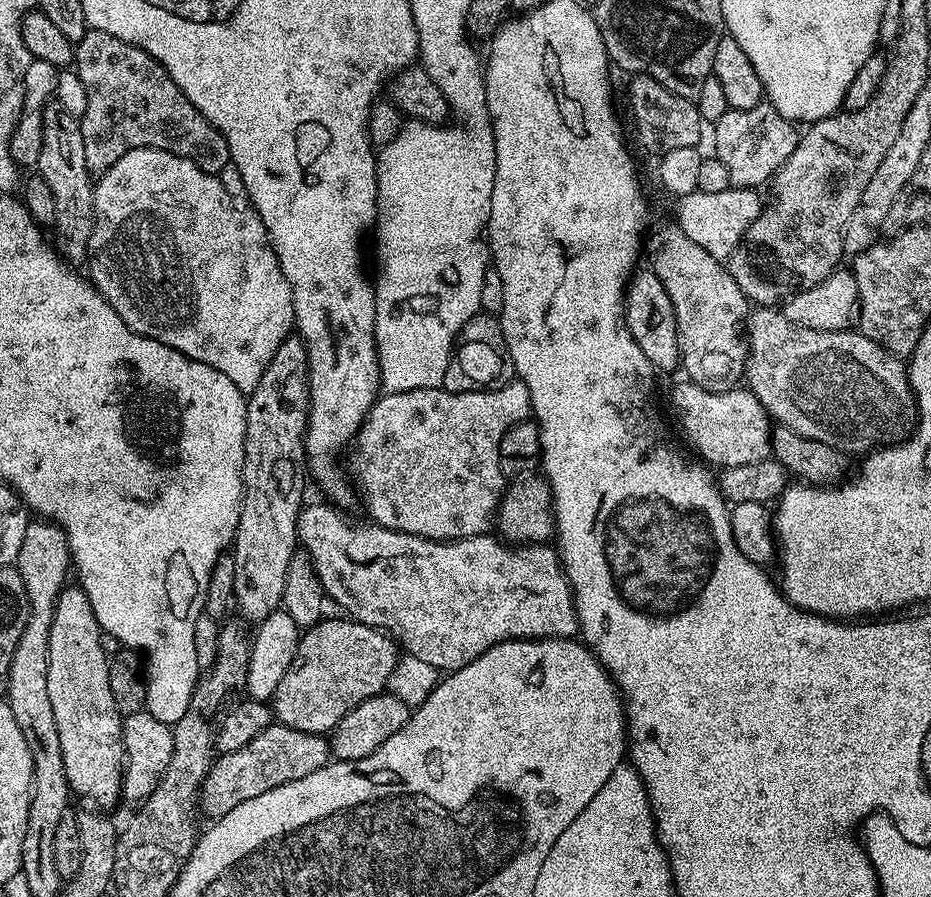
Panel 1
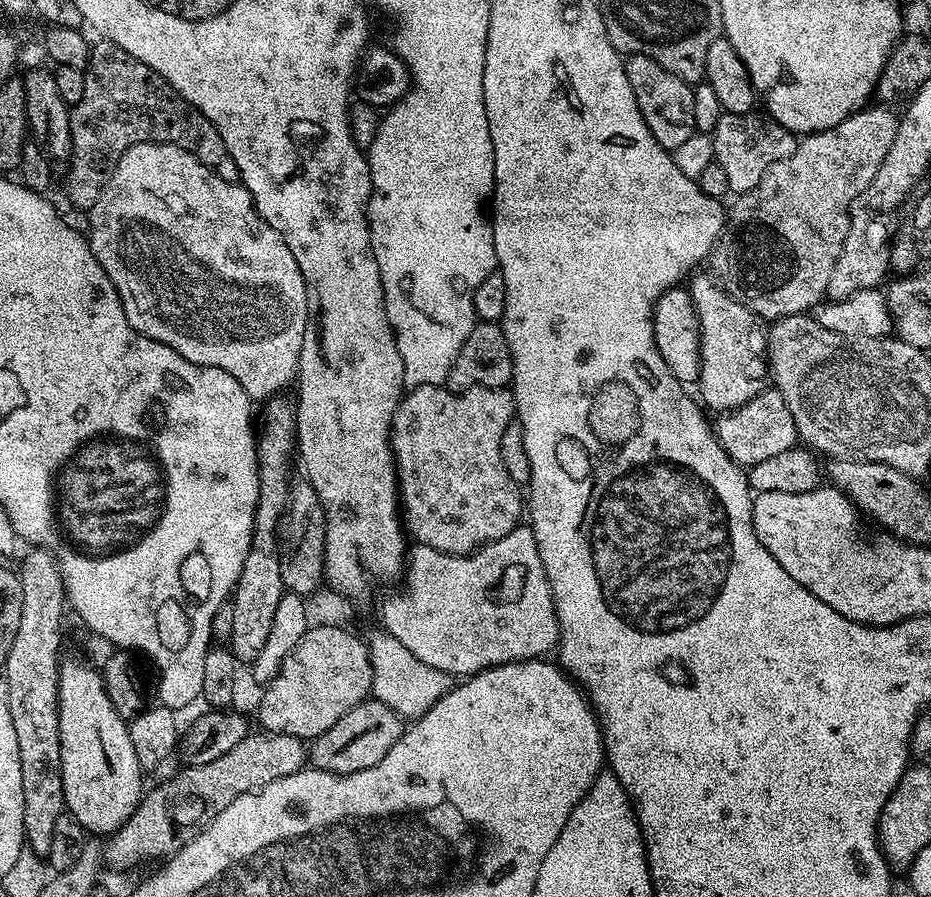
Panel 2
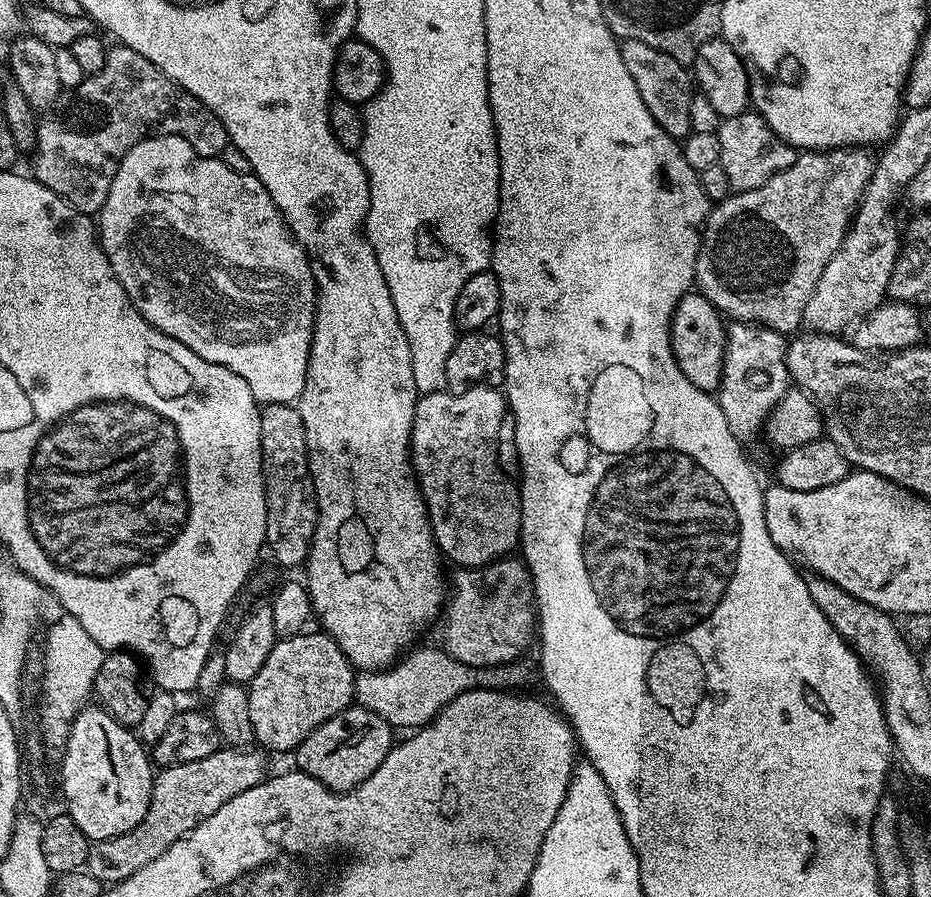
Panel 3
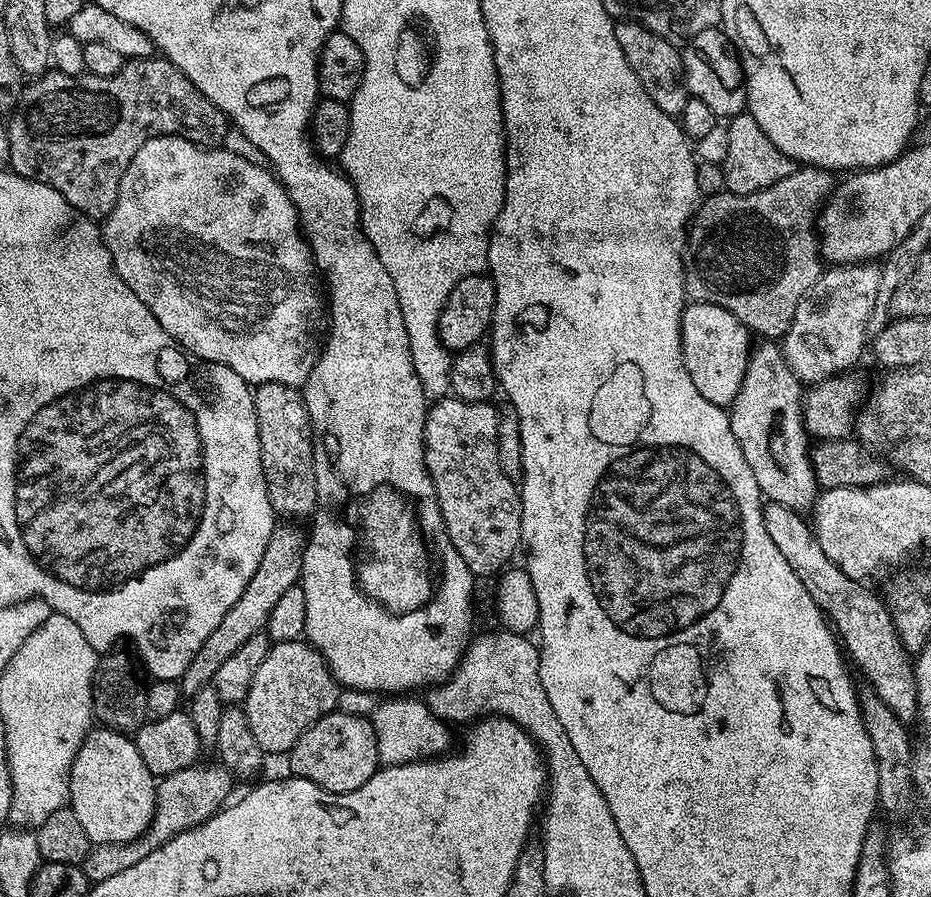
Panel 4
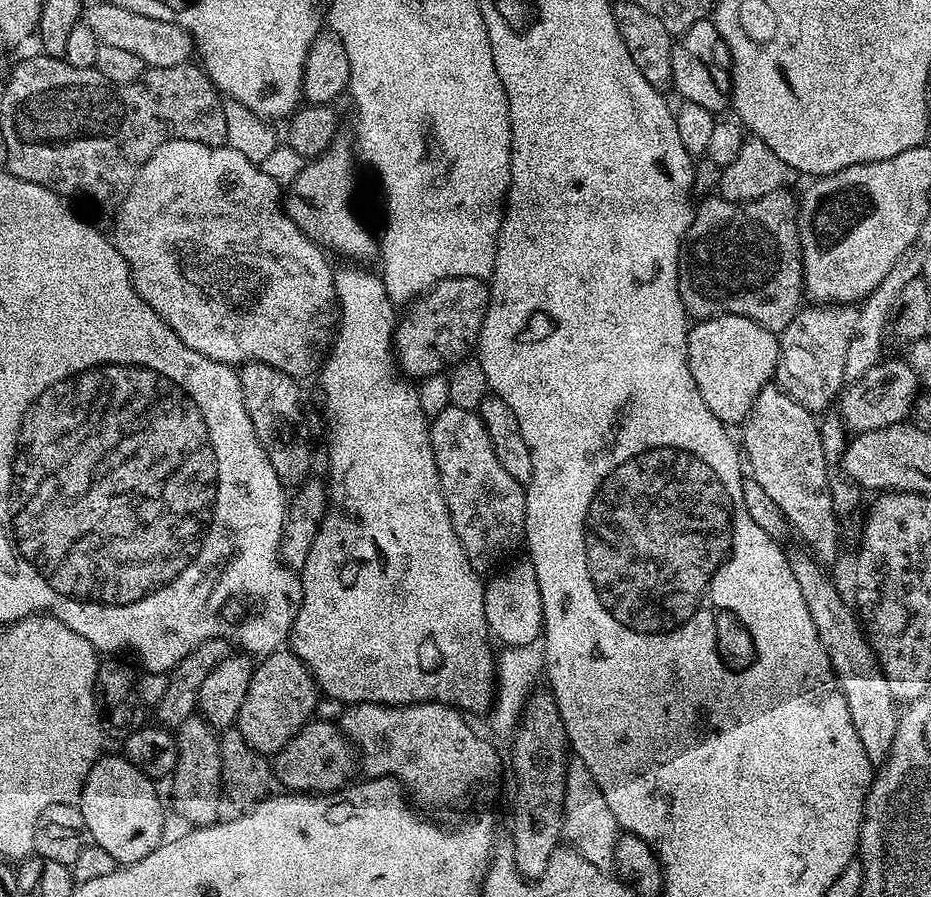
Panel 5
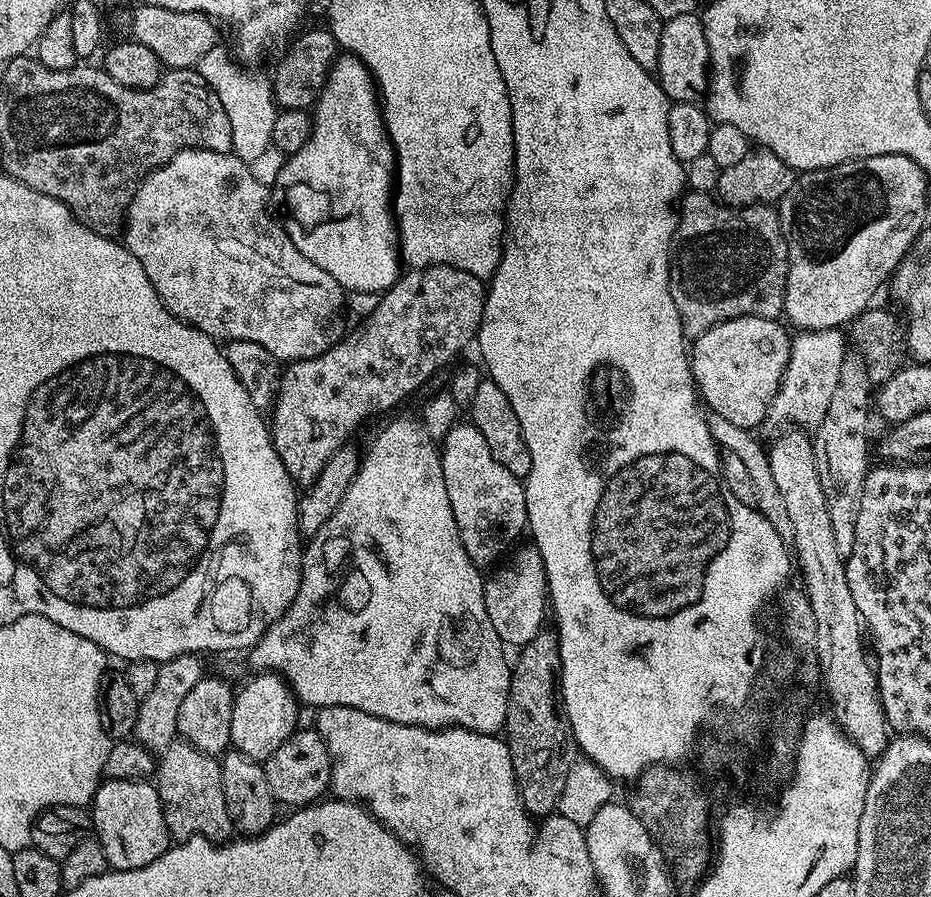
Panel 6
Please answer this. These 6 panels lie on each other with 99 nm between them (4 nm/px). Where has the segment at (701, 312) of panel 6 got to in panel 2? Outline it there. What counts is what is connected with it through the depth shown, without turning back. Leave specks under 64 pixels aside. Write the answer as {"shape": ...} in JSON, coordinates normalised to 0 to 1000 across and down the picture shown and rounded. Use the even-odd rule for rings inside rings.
{"shape":[[[929,118],[919,125],[916,129],[910,129],[900,140],[888,143],[882,147],[869,147],[856,159],[853,172],[849,176],[840,176],[840,181],[831,181],[823,194],[818,194],[818,200],[810,212],[796,214],[789,220],[791,223],[780,236],[778,255],[771,265],[771,270],[765,276],[764,285],[759,287],[758,294],[762,294],[764,307],[769,309],[770,317],[780,322],[784,330],[787,330],[793,337],[797,337],[810,350],[814,350],[822,359],[832,359],[844,355],[845,352],[858,352],[875,344],[889,330],[889,320],[892,319],[892,305],[896,305],[896,292],[900,292],[900,283],[904,283],[904,274],[909,270],[909,261],[913,252],[912,234],[915,233],[916,225],[924,220],[926,212],[939,203],[939,194],[943,194],[943,185],[947,185],[947,176],[956,168],[956,158],[960,158],[960,149],[967,139],[963,126],[957,125],[957,119],[945,118],[950,120],[937,120]]]}

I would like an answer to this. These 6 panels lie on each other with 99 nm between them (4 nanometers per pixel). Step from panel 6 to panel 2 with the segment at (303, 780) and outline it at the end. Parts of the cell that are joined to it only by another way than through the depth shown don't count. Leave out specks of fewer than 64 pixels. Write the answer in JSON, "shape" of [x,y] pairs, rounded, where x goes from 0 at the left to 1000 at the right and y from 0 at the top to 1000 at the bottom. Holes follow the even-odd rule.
{"shape":[[[402,778],[390,780],[380,792],[372,792],[350,818],[339,822],[333,829],[334,855],[371,865],[380,863],[385,858],[397,858],[397,854],[406,854],[415,841],[419,841],[422,832],[433,821],[435,804],[415,783],[406,783]]]}

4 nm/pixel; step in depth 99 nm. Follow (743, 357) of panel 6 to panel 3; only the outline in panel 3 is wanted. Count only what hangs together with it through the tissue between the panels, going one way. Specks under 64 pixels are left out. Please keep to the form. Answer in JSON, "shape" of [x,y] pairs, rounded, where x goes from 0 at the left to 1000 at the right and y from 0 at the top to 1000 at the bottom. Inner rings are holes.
{"shape":[[[751,324],[736,326],[722,351],[722,394],[733,417],[737,417],[750,435],[768,438],[773,431],[779,373],[780,361],[769,342]]]}

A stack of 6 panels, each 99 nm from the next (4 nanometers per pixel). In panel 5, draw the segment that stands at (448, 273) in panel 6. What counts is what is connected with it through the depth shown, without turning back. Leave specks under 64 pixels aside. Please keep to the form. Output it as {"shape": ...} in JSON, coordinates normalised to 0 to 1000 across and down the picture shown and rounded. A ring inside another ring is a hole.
{"shape":[[[484,308],[472,312],[458,328],[452,328],[437,340],[439,352],[429,358],[423,376],[423,396],[429,414],[438,421],[467,419],[478,412],[484,412],[493,401],[504,396],[503,387],[510,385],[516,378],[518,359],[522,355],[526,321],[513,308]]]}

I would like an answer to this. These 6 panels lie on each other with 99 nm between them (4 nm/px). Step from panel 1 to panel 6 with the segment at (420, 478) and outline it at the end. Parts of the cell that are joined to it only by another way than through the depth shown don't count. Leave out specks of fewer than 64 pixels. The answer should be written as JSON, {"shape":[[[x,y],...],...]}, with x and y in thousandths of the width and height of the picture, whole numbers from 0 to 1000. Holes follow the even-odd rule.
{"shape":[[[491,470],[478,484],[472,502],[479,552],[483,555],[483,569],[488,569],[496,609],[501,609],[501,618],[505,618],[512,631],[532,630],[555,605],[553,602],[564,596],[567,574],[563,535],[548,528],[548,524],[526,506],[518,479],[505,470]]]}

